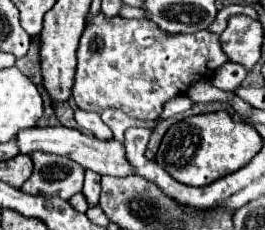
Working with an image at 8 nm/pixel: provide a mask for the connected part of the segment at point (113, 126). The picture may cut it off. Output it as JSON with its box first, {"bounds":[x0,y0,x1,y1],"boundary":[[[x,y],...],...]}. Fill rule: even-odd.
{"bounds":[100,108,158,142],"boundary":[[[112,108],[102,110],[100,114],[102,114],[104,124],[106,124],[106,126],[112,130],[112,134],[114,134],[114,138],[116,138],[118,142],[124,142],[124,130],[126,130],[126,128],[130,128],[130,126],[154,128],[154,126],[156,126],[156,122],[158,122],[158,120],[154,120],[154,122],[140,122],[138,118],[126,116],[124,112],[120,112],[120,110],[112,110]]]}

